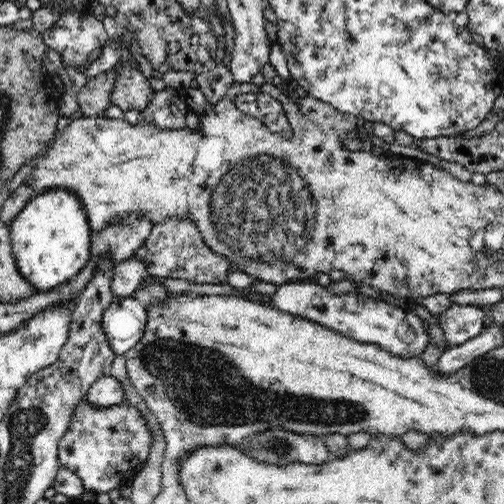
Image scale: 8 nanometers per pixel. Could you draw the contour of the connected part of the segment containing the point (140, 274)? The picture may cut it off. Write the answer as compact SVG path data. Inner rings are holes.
M132 256L115 266L110 287L115 297L130 297L142 279L149 276L145 262Z

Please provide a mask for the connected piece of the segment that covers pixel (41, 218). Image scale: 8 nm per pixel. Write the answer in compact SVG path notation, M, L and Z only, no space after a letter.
M48 190L34 194L13 218L9 236L20 275L38 292L50 292L68 282L91 260L92 229L78 195L72 195L68 190Z

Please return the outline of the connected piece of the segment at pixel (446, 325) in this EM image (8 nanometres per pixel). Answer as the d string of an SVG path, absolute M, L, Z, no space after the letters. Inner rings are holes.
M454 303L438 315L439 326L444 331L449 346L464 344L467 340L482 334L485 330L484 316L488 309L489 306L479 308Z

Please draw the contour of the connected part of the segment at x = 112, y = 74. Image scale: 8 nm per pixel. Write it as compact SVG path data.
M123 62L111 68L110 71L104 71L93 78L80 89L77 94L78 114L86 117L106 117L106 109L112 105L110 94L114 88L114 80L118 73L115 68Z

